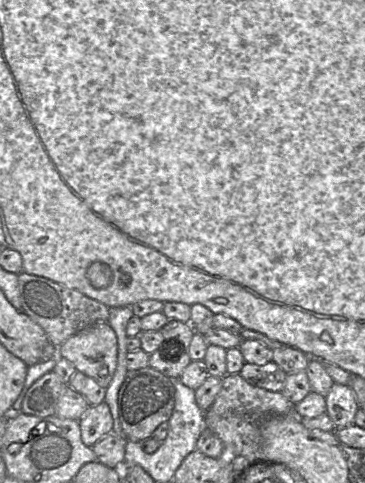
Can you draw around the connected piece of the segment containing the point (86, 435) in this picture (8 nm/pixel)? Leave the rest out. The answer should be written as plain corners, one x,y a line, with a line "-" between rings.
103,401
98,405
89,406
80,418
79,425
82,442
92,447
113,429
113,418
108,404

